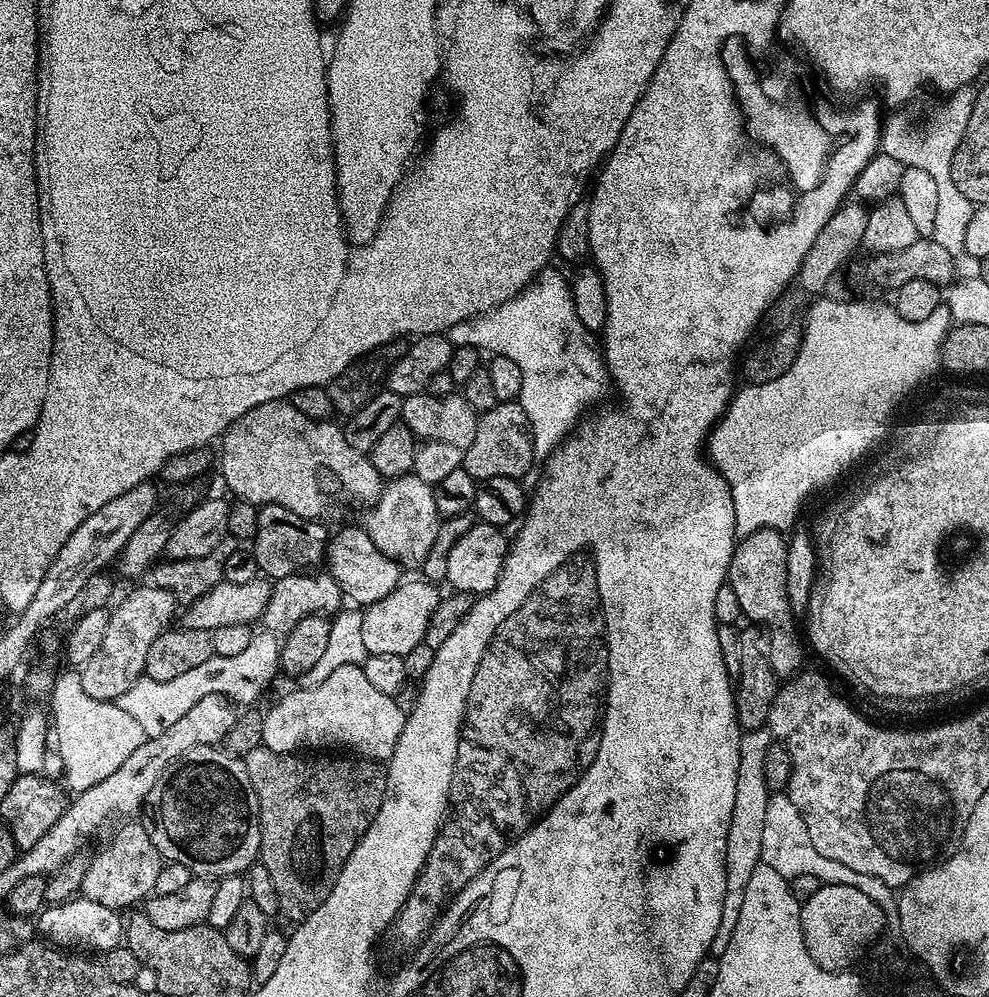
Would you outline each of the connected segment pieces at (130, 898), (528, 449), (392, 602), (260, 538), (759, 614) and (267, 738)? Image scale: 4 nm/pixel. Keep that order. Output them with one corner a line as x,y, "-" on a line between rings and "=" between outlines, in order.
130,820
120,827
122,828
105,846
104,851
91,857
82,884
82,894
88,900
119,912
138,901
141,903
153,893
155,879
164,863
163,856
150,841
143,823
=
505,400
497,402
489,412
479,417
474,442
463,449
462,467
477,482
490,478
524,478
532,468
532,460
534,461
532,431
526,418
526,410
522,410
517,401
=
405,579
390,594
386,594
386,598
367,605
362,612
362,639
368,655
398,654
404,657
414,650
414,646
423,644
426,626
430,626
430,618
434,610
438,610
442,599
442,592
436,588
439,587
431,580
=
263,505
257,514
256,536
250,541
250,551
257,560
259,571
273,581
315,573
319,569
316,567
319,564
321,567
325,563
328,551
330,532
329,529
324,528
327,527
321,521
302,518
298,514
294,514
294,510
286,510
286,506
=
763,528
750,536
745,536
736,545
736,553
728,567
727,587
734,590
738,598
740,615
749,625
755,626
767,633
770,646
770,666
777,678
791,678
805,667
802,636
792,632
794,615
790,608
790,601
786,594
786,558
789,541
775,528
=
359,664
338,666
317,685
293,687
276,701
260,724
259,743
281,754
296,754
301,750
347,750
365,760
386,762
394,754
394,746
398,746
398,734
402,734
405,717
402,710
398,710
396,697
382,694
382,690
374,687

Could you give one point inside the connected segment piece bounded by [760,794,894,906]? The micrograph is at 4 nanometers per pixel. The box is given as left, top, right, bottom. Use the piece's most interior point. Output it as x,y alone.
785,845

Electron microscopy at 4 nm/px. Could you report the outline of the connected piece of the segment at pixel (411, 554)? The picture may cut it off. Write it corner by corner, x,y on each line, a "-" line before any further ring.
413,474
389,479
383,485
376,503
365,512
368,513
362,521
363,530
370,534
370,542
374,542
374,546
378,546
382,554
386,554
405,569
419,569
423,565
426,554
430,554
430,546
434,546
434,534
438,534
442,519
436,509
433,485
420,481

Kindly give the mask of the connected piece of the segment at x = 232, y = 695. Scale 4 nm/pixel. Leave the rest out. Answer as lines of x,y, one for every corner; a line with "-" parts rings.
267,630
253,631
250,644
242,654
220,657
212,655
195,670
182,674
182,678
170,678
170,682
154,682
142,678
122,694
119,703
126,714
138,718
148,736
166,734
182,714
187,714
202,698
224,696
233,705
252,704
264,691
273,687
273,681
281,671
280,648
282,640
277,633

